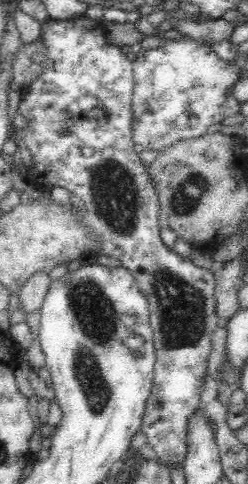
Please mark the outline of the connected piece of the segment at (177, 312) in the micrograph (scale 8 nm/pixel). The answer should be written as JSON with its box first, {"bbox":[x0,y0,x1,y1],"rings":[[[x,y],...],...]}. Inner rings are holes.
{"bbox":[17,16,219,467],"rings":[[[81,16],[69,20],[47,18],[42,24],[40,36],[44,38],[44,43],[48,50],[46,59],[44,60],[44,71],[37,80],[33,80],[33,82],[26,84],[26,86],[18,90],[17,93],[18,111],[29,121],[29,124],[23,130],[20,130],[20,135],[25,141],[27,148],[33,153],[33,162],[35,163],[31,171],[23,174],[23,181],[27,182],[30,188],[43,190],[45,193],[53,186],[66,188],[71,195],[70,202],[73,203],[73,207],[79,211],[79,217],[81,217],[81,219],[87,223],[87,227],[100,238],[100,242],[102,242],[102,252],[107,256],[113,257],[115,260],[120,260],[120,263],[134,274],[135,281],[139,284],[139,289],[143,292],[148,304],[150,327],[154,332],[154,347],[156,348],[156,363],[154,364],[152,391],[146,402],[146,411],[143,415],[141,431],[147,435],[148,444],[150,444],[151,448],[155,450],[155,454],[157,454],[156,458],[165,466],[169,467],[175,466],[175,464],[182,464],[183,458],[185,458],[185,454],[187,454],[187,436],[189,434],[190,416],[198,412],[199,404],[201,403],[200,390],[207,376],[207,364],[209,355],[211,354],[211,338],[213,336],[213,331],[217,328],[217,322],[219,322],[219,317],[216,313],[217,299],[215,299],[215,286],[217,286],[217,280],[213,276],[212,271],[200,268],[186,257],[180,257],[179,254],[173,252],[173,249],[167,249],[165,243],[161,241],[160,230],[162,225],[158,218],[158,195],[147,173],[146,166],[143,166],[140,156],[134,152],[134,141],[132,139],[131,128],[131,100],[134,86],[134,66],[132,61],[127,59],[127,56],[121,51],[120,47],[107,42],[105,24],[91,20],[89,17]],[[83,94],[93,94],[93,96],[99,98],[100,108],[102,108],[104,112],[103,124],[93,127],[89,125],[89,123],[85,124],[85,122],[79,122],[81,112],[77,110],[77,102],[75,102],[75,100],[77,100],[79,96],[83,96]]]}

